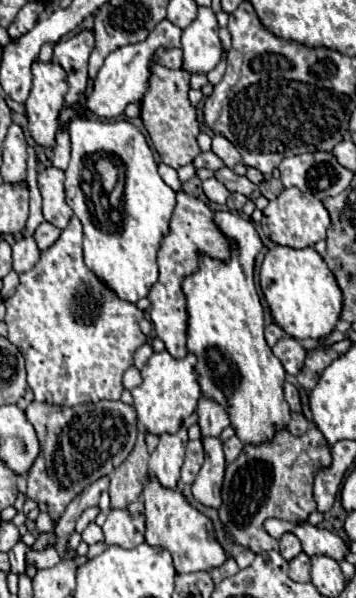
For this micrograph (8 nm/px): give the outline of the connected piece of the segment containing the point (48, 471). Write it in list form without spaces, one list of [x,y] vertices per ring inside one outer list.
[[[101,400],[97,404],[81,404],[73,408],[59,408],[41,402],[31,402],[27,420],[35,426],[41,452],[27,476],[27,498],[47,504],[53,520],[51,532],[39,532],[33,550],[55,546],[55,524],[65,512],[67,504],[89,484],[101,476],[111,474],[133,450],[137,438],[135,408],[123,402]]]

